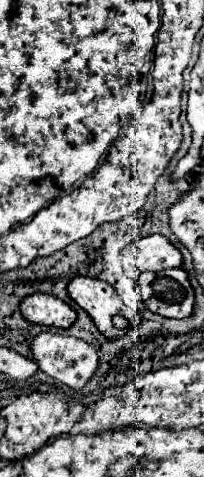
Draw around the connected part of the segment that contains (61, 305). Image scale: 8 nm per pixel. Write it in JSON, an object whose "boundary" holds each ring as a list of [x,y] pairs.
{"boundary":[[[35,293],[31,297],[25,297],[21,303],[21,313],[29,323],[47,327],[67,329],[77,321],[77,313],[65,301],[47,293]]]}

